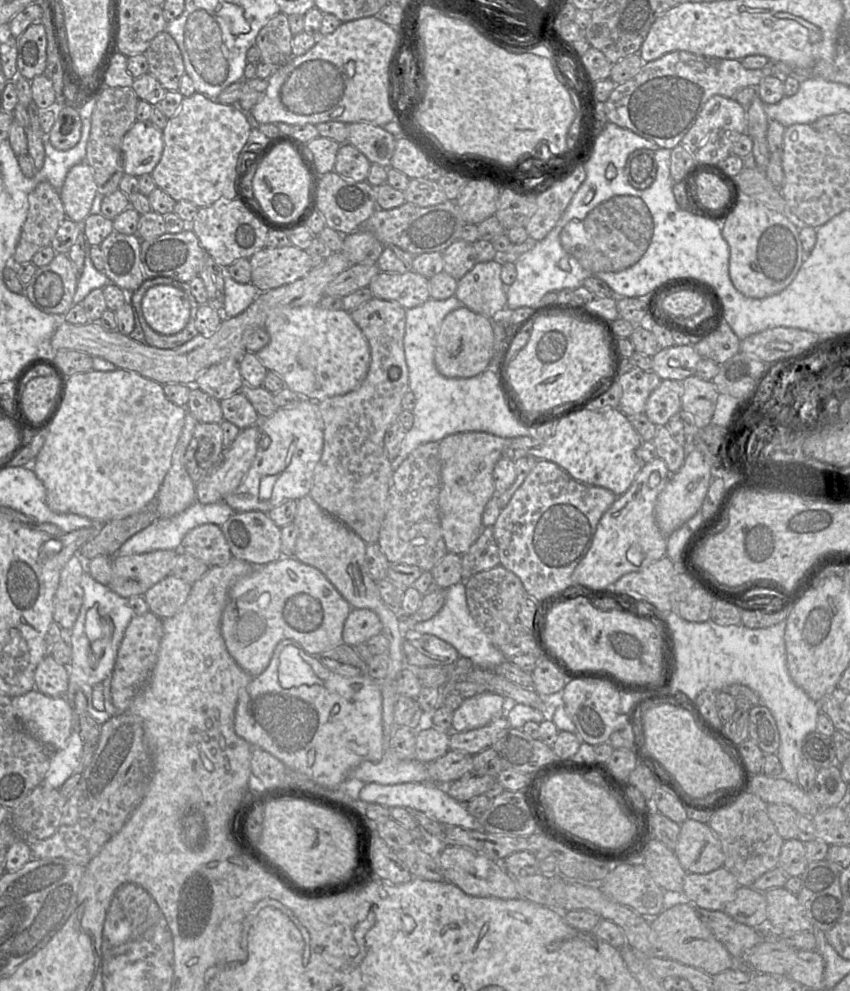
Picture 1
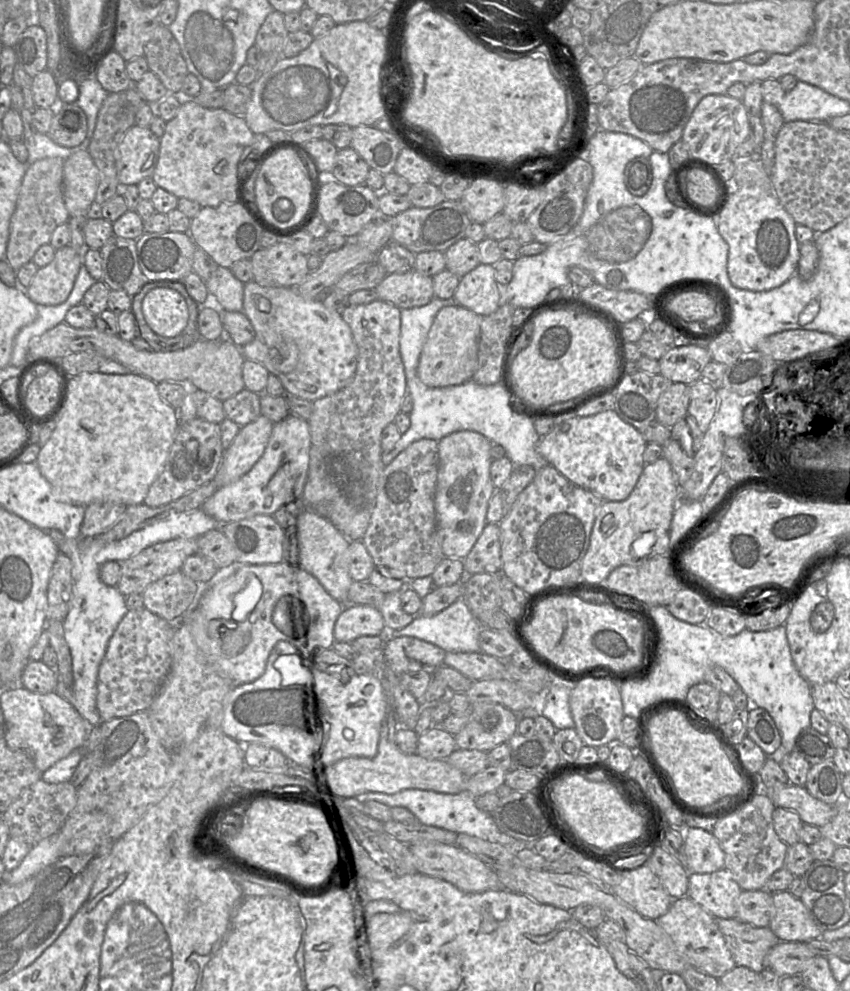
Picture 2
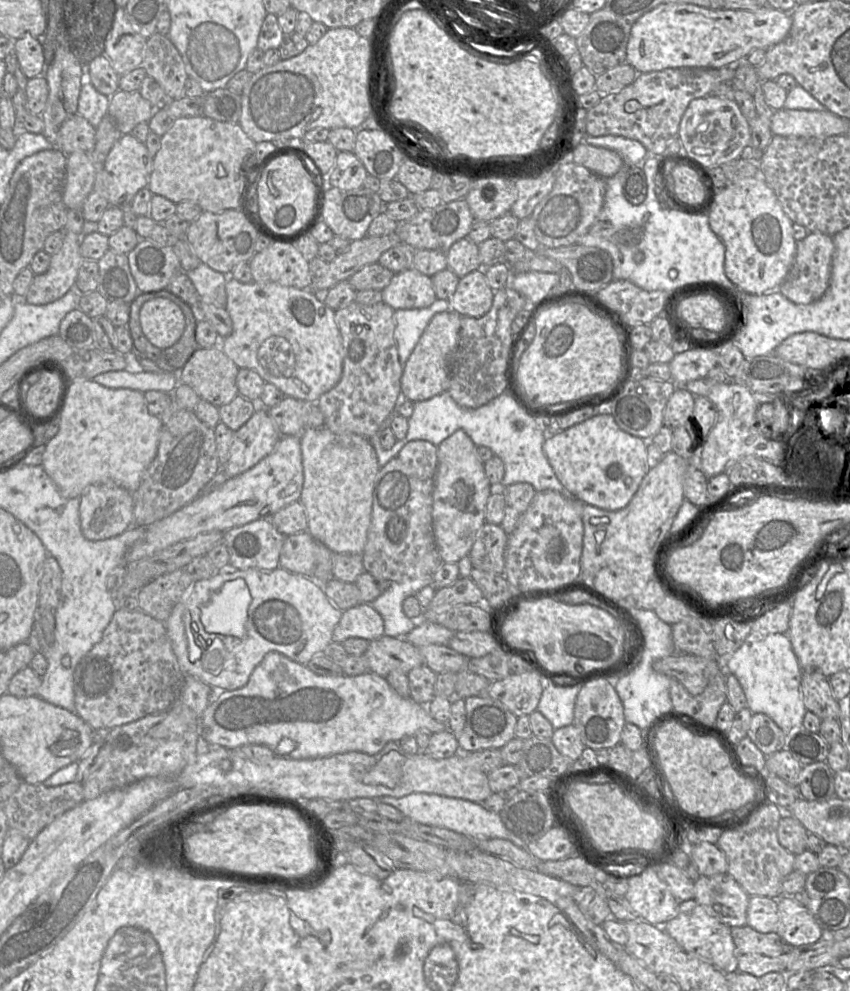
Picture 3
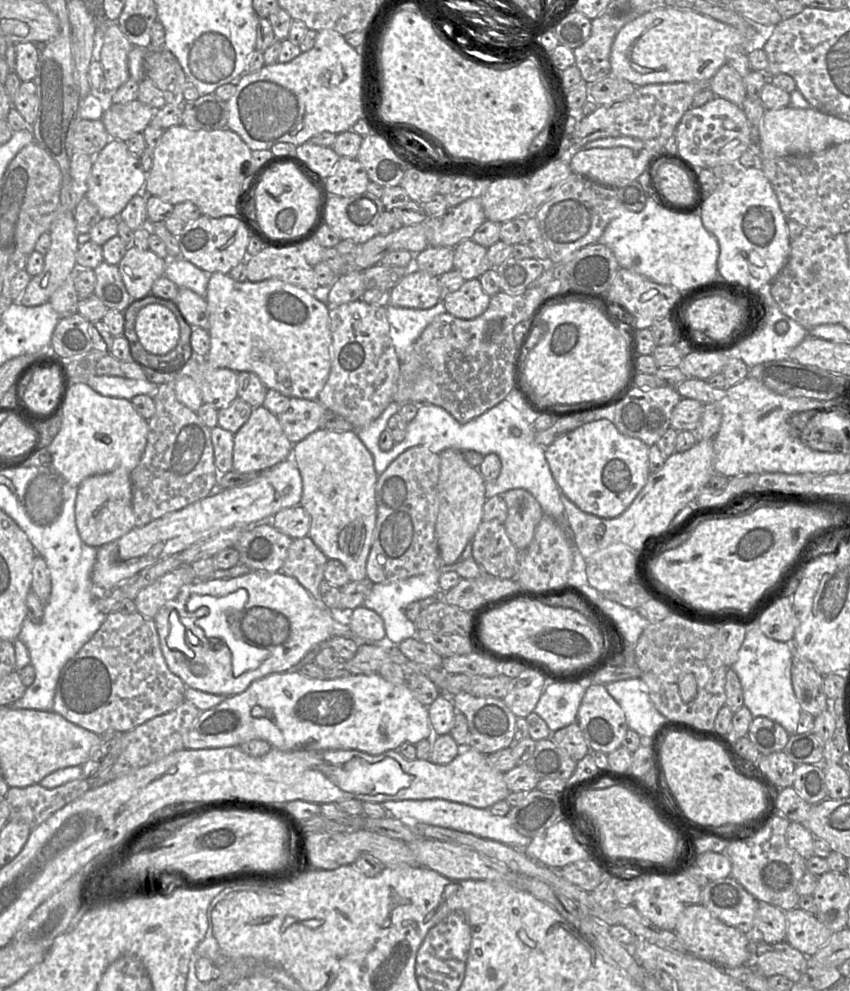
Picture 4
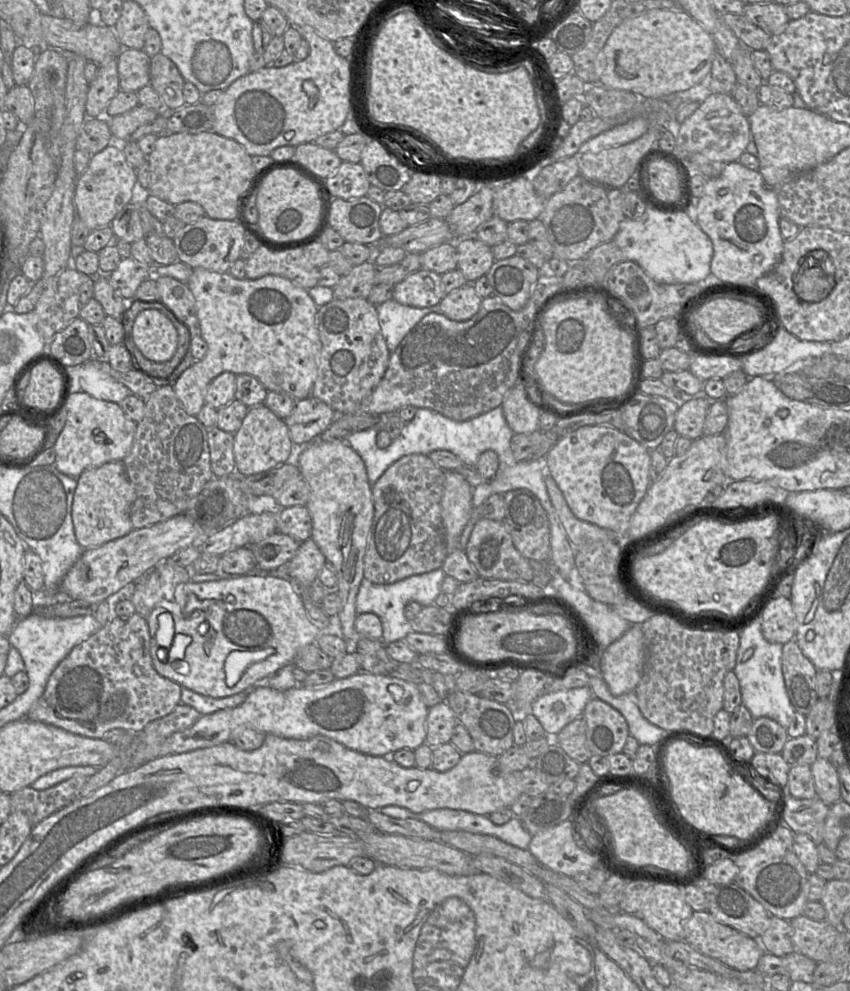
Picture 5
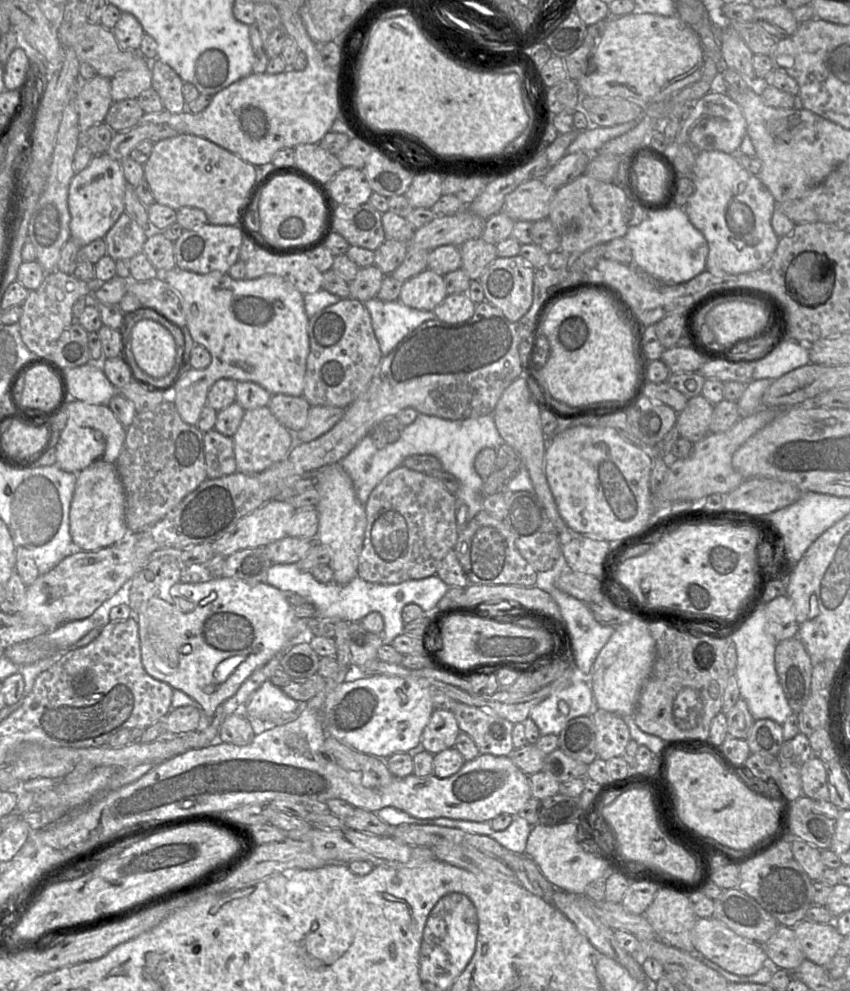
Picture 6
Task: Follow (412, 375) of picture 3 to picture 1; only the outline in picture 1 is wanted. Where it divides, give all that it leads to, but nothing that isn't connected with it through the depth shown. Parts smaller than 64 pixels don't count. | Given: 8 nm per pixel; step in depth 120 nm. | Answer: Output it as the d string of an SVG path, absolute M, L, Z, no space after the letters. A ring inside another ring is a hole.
M465 306L448 313L436 338L434 361L447 378L470 378L489 368L494 355L494 322Z

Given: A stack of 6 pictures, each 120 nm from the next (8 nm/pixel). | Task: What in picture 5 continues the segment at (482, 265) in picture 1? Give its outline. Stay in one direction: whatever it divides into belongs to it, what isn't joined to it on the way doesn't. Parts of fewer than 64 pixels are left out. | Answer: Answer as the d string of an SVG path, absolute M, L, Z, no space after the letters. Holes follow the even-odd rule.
M473 283L445 294L439 303L440 313L454 321L466 321L472 318L479 310L481 298L475 291Z

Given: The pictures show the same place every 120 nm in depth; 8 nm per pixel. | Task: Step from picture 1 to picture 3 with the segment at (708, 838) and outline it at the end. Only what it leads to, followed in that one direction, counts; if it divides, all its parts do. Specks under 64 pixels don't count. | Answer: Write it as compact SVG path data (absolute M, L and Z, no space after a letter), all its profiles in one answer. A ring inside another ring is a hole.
M702 842L696 845L685 845L684 848L690 852L700 876L728 873L726 855L717 844Z

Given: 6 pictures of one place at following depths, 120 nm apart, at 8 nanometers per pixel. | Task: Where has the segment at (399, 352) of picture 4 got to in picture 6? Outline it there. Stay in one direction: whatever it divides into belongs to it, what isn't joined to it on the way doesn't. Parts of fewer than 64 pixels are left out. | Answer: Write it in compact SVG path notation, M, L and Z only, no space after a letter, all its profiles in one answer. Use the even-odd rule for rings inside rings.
M374 297L364 302L382 355L390 353L409 333L427 320L436 319L433 311L402 304L399 300L382 301Z

